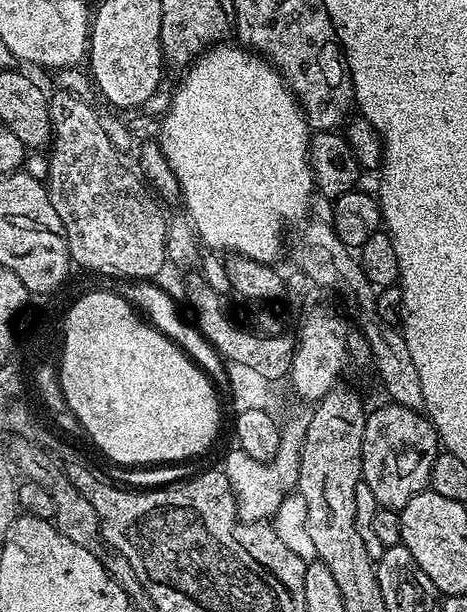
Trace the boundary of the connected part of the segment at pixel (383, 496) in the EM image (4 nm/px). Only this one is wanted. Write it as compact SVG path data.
M384 403L370 412L363 432L361 480L371 487L378 506L401 510L415 495L429 489L431 467L439 452L439 438L433 422L424 412Z

